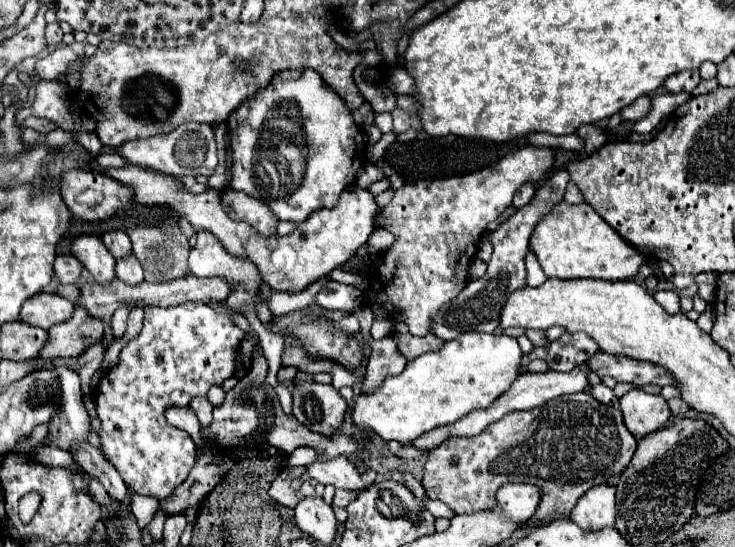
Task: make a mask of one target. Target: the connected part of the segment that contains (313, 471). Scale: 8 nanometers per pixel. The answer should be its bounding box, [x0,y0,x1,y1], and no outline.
[306,457,376,493]

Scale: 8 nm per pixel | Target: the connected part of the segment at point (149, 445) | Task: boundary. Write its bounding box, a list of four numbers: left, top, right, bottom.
[94,301,244,499]

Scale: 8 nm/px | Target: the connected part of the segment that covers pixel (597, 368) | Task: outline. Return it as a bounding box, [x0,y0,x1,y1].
[588,351,672,387]

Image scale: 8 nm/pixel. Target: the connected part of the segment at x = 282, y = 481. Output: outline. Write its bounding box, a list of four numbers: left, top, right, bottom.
[268,475,298,507]

